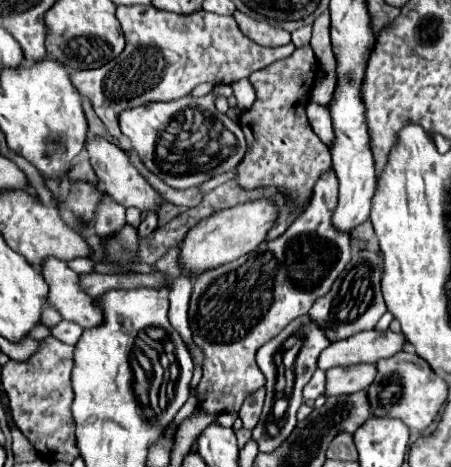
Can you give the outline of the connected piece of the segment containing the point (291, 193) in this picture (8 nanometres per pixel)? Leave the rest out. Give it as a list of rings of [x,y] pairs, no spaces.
[[[310,44],[296,48],[294,54],[270,64],[264,70],[256,70],[250,74],[250,82],[256,90],[256,102],[250,110],[240,114],[240,126],[246,134],[248,152],[236,166],[234,180],[244,190],[254,190],[258,186],[282,188],[290,204],[300,212],[308,206],[318,178],[332,170],[330,150],[316,136],[306,116],[306,106],[310,102],[310,92],[318,70],[320,66]]]

